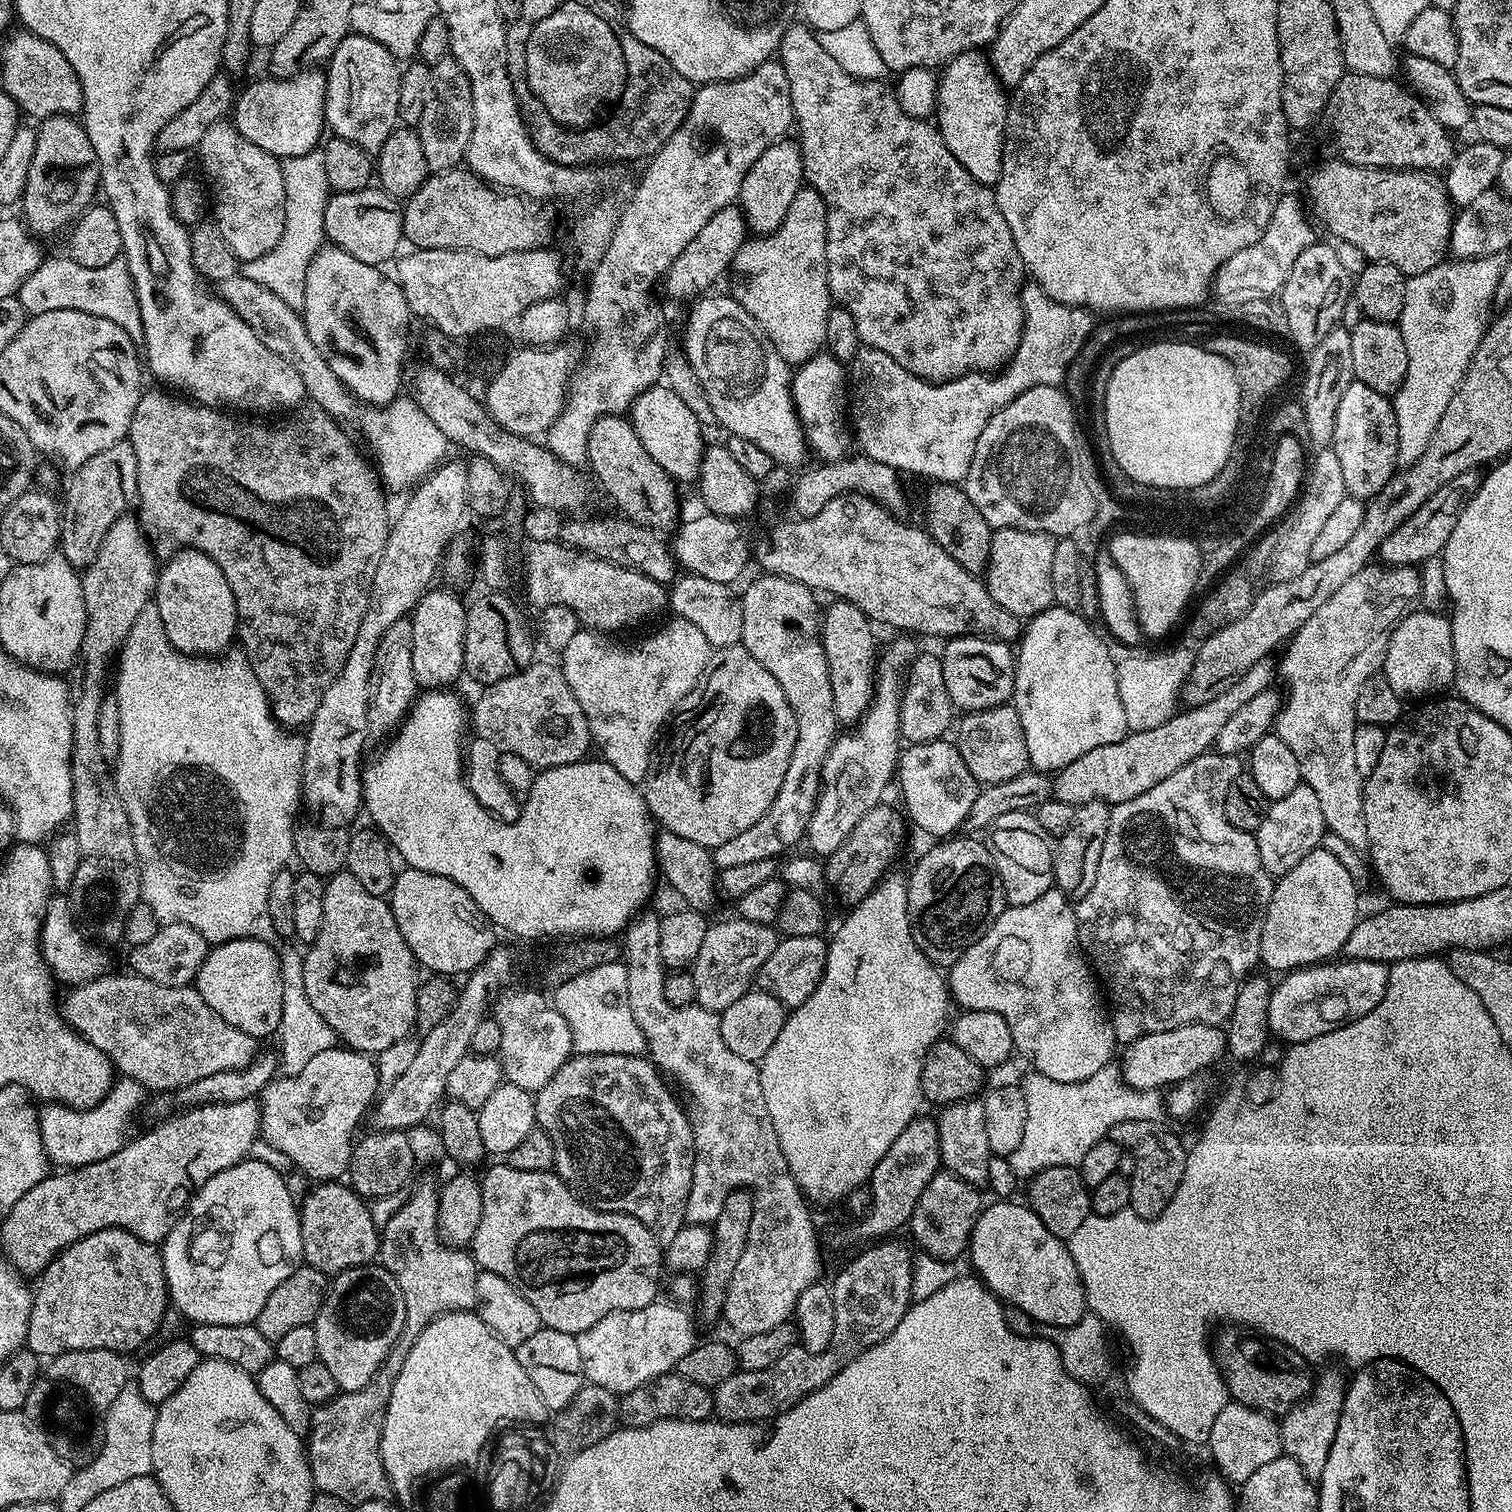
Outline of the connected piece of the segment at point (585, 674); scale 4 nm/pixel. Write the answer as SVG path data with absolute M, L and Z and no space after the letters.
M672 618L665 628L658 629L641 644L632 644L629 648L624 644L615 644L612 640L615 639L603 632L579 630L559 657L558 667L563 672L570 690L574 690L574 698L578 698L582 714L586 714L595 751L600 751L597 753L606 763L614 766L614 770L618 770L622 778L639 785L646 778L654 745L667 725L669 716L680 705L680 700L686 698L690 690L694 690L714 649L710 642L706 642L706 634L702 634L702 630L694 626L694 622L686 622L679 618Z

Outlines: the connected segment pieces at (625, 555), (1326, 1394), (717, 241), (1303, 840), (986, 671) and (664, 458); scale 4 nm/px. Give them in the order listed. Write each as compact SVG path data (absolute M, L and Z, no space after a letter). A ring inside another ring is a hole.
M580 518L569 519L572 521L570 521L569 524L562 525L560 528L561 537L559 536L559 539L563 541L563 543L567 545L567 547L575 548L576 551L578 552L587 552L591 555L598 557L600 560L608 560L612 564L619 564L621 568L633 567L638 572L645 572L647 576L650 577L651 580L657 581L659 582L659 584L663 584L665 586L671 585L673 580L676 579L678 575L678 563L675 557L673 556L673 551L671 550L671 547L667 543L666 545L664 545L664 540L662 537L660 537L663 535L657 534L653 529L643 527L641 526L641 524L636 524L632 520L629 520L627 518L615 518L616 520L576 520L576 519Z
M1324 1372L1320 1377L1315 1377L1312 1391L1283 1413L1279 1421L1283 1455L1298 1462L1298 1466L1302 1466L1302 1474L1306 1474L1313 1482L1319 1481L1322 1470L1326 1470L1326 1458L1330 1458L1330 1446L1338 1430L1338 1418L1344 1405L1345 1391L1346 1380L1336 1372Z
M728 205L714 214L696 238L678 254L662 281L662 289L674 300L691 301L704 293L731 267L738 250L748 238L747 224L739 205Z
M1302 782L1294 790L1290 790L1286 798L1269 803L1268 812L1262 818L1262 826L1258 826L1254 834L1258 858L1262 858L1262 866L1273 878L1282 877L1294 870L1294 866L1298 866L1298 862L1302 862L1306 854L1321 847L1325 831L1318 794L1314 794L1314 790L1310 790L1310 786Z
M957 636L945 644L948 645L939 653L939 658L953 709L967 714L1011 701L1016 677L1016 657L1011 643L986 636Z
M667 386L646 389L630 409L632 428L638 434L638 442L646 446L646 454L666 470L666 474L681 485L695 485L700 479L700 463L704 457L706 441L689 408ZM661 387L661 388L660 388ZM684 483L684 484L683 484Z

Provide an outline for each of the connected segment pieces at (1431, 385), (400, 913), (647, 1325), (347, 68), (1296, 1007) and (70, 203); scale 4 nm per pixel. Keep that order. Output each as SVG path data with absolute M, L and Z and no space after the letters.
M1499 254L1479 256L1473 260L1456 260L1452 264L1441 262L1422 274L1407 277L1406 302L1402 306L1398 327L1402 342L1406 342L1406 358L1410 363L1406 366L1406 378L1392 400L1398 422L1398 461L1401 465L1412 464L1422 458L1422 454L1426 454L1426 446L1430 446L1430 438L1434 438L1434 430L1438 430L1438 422L1446 406L1450 406L1450 398L1454 398L1454 390L1458 382L1462 382L1484 338L1484 330L1490 323L1488 300L1490 304L1490 298L1496 295L1504 261L1505 257Z
M405 867L396 873L390 903L394 922L398 922L406 946L410 946L417 965L421 969L429 968L429 973L445 978L463 977L487 960L492 949L497 947L498 932L492 921L478 910L474 898L450 878Z
M657 1302L638 1310L611 1312L606 1318L594 1322L590 1330L581 1332L576 1341L578 1354L582 1354L585 1381L623 1394L673 1371L676 1363L686 1358L698 1343L697 1321L694 1316L692 1321L687 1307L667 1303Z
M350 34L338 42L334 54L326 61L326 98L324 99L324 123L330 129L331 135L341 136L350 142L358 142L362 150L379 153L382 142L390 138L397 128L400 119L398 94L400 93L401 65L395 56L382 46L382 42L374 42L374 38L366 38Z
M1341 959L1341 964L1337 962L1321 962L1311 965L1307 968L1297 968L1285 975L1281 984L1277 983L1272 990L1270 998L1270 1014L1268 1015L1268 1031L1273 1037L1276 1036L1280 1040L1285 1040L1285 1045L1291 1046L1301 1044L1302 1042L1310 1042L1310 1038L1318 1038L1322 1034L1330 1034L1334 1030L1338 1030L1342 1026L1346 1026L1350 1022L1354 1022L1358 1018L1362 1018L1366 1014L1370 1014L1370 1010L1374 1010L1374 1006L1378 1006L1378 1002L1382 1002L1382 998L1386 994L1386 986L1388 985L1388 969L1389 965L1379 964L1378 962L1366 962L1365 960Z
M51 116L39 121L36 128L36 149L34 162L30 162L30 174L26 178L26 190L20 200L19 207L24 208L23 223L29 232L37 238L56 236L60 231L71 229L85 210L98 196L100 166L96 162L94 146L90 146L90 138L86 134L83 123L76 116Z

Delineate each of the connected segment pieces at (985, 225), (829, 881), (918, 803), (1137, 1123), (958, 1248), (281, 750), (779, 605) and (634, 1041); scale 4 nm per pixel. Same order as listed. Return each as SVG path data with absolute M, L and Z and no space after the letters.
M793 22L793 23L792 23L792 24L791 24L791 25L790 25L790 26L789 26L789 27L788 27L788 29L787 29L787 30L786 30L786 34L782 34L782 42L781 42L781 43L780 43L780 46L779 46L779 49L778 49L778 59L779 59L779 62L780 62L780 64L781 64L781 65L782 65L782 66L783 66L783 67L784 67L784 73L785 73L785 74L786 74L786 78L787 78L787 79L788 79L788 81L789 81L789 82L790 82L790 98L791 98L791 99L792 99L792 115L793 115L793 117L795 117L795 119L796 119L796 120L797 120L797 121L798 121L798 128L799 128L799 124L800 124L800 136L799 136L799 135L798 135L798 143L799 143L799 146L800 146L800 153L801 153L801 154L802 154L802 158L803 158L803 159L804 159L804 179L805 179L805 181L806 181L806 184L807 184L807 187L810 187L810 188L813 188L813 189L814 189L814 190L818 190L818 194L822 194L822 202L826 202L826 206L827 206L827 207L828 207L828 213L827 213L827 214L826 214L826 270L827 270L827 271L828 271L828 292L829 292L829 294L830 294L830 295L832 295L832 299L833 299L833 301L835 301L835 303L836 303L836 304L837 304L837 305L839 305L839 307L842 307L842 308L845 308L845 310L847 310L847 312L848 312L848 313L849 313L849 314L850 314L850 318L854 318L854 326L855 326L855 327L856 327L856 329L857 329L857 330L858 330L858 338L859 338L859 339L860 339L860 343L861 343L861 345L863 345L863 347L866 347L866 348L873 348L873 349L874 349L874 350L882 350L882 354L890 354L890 358L894 358L894 362L898 362L898 366L902 366L902 370L906 370L906 371L907 371L907 372L909 372L909 373L910 373L910 374L914 374L914 375L915 375L915 376L917 376L917 377L918 377L918 378L922 378L922 379L923 379L923 380L930 380L930 381L933 381L933 382L939 382L939 381L941 381L941 380L957 380L957 378L958 378L958 377L959 377L959 376L966 376L966 375L968 375L968 373L970 373L970 372L983 372L983 373L985 373L985 374L992 374L992 373L995 373L995 372L996 372L996 371L997 371L997 370L999 370L999 369L1001 369L1001 368L1003 368L1003 367L1004 367L1004 365L1005 365L1005 364L1007 364L1007 363L1008 363L1008 360L1009 360L1009 359L1010 359L1010 358L1011 358L1011 357L1012 357L1012 355L1014 355L1014 353L1016 353L1016 347L1017 347L1017 346L1018 346L1018 345L1020 345L1020 335L1021 335L1021 334L1022 334L1022 330L1023 330L1023 329L1024 329L1024 311L1023 311L1023 310L1022 310L1022 302L1021 302L1021 301L1020 301L1020 289L1021 289L1021 288L1023 288L1023 287L1024 287L1024 285L1025 285L1025 283L1026 283L1026 269L1025 269L1025 267L1024 267L1024 263L1023 263L1023 262L1022 262L1022 258L1021 258L1021 257L1020 257L1020 255L1019 255L1019 254L1018 254L1018 246L1014 246L1014 234L1010 234L1010 226L1006 226L1006 218L1002 218L1002 210L998 210L998 202L997 202L997 201L996 201L996 193L995 193L995 191L993 191L993 189L992 189L992 188L991 188L991 187L989 187L989 185L986 185L986 184L980 184L980 183L979 183L979 182L978 182L978 181L976 181L976 179L974 179L974 177L973 177L973 176L972 176L972 175L970 175L970 174L969 174L969 172L967 172L967 171L966 171L966 170L965 170L965 168L964 168L964 167L963 167L963 166L962 166L962 162L958 162L958 158L954 158L954 154L950 154L950 150L949 150L949 149L948 149L948 147L947 147L947 146L946 146L946 145L944 145L944 140L943 140L943 138L942 138L942 137L940 137L940 133L939 133L939 131L937 131L937 129L936 129L936 128L935 128L935 127L933 127L933 125L932 125L932 124L931 124L931 123L928 123L928 122L927 122L927 121L926 121L926 120L925 120L925 119L916 119L916 118L914 118L914 117L912 117L912 116L908 116L908 115L907 115L907 113L905 113L905 112L904 112L904 110L903 110L903 108L902 108L902 106L901 106L901 105L900 105L900 104L899 104L899 102L898 102L898 100L897 100L897 93L896 93L896 92L895 92L895 91L892 91L892 90L890 90L890 92L888 92L888 88L887 88L887 86L886 86L886 85L887 85L887 83L884 83L884 82L881 82L881 81L878 81L878 80L858 80L858 79L856 79L856 77L855 77L855 76L851 76L851 75L850 75L850 74L846 74L846 70L842 70L842 66L838 66L838 62L834 62L834 58L830 58L830 54L826 54L826 50L822 50L822 46L821 46L821 45L820 45L820 42L819 42L819 39L817 39L817 37L816 37L816 36L815 36L815 35L814 35L814 32L813 32L813 29L812 29L812 28L810 28L810 27L808 27L808 26L805 26L805 25L804 25L804 24L803 24L803 23L800 23L800 22Z
M881 802L872 808L850 830L850 838L838 846L838 850L827 853L824 865L824 883L829 889L836 891L836 896L847 906L859 904L862 898L869 896L877 884L884 878L892 864L892 855L900 848L904 840L904 824L906 820L899 811L887 808L887 803Z
M948 738L921 744L909 743L900 754L898 784L899 780L900 796L904 799L903 811L907 819L911 823L913 820L926 835L936 836L932 838L948 838L959 833L956 831L965 827L970 810L974 806L974 798L978 798L981 790L974 774L966 770L962 754Z
M1127 1120L1126 1122L1118 1122L1118 1126L1111 1128L1107 1134L1107 1139L1113 1140L1115 1144L1120 1145L1121 1149L1127 1150L1136 1160L1130 1177L1132 1182L1130 1207L1144 1220L1155 1220L1157 1216L1162 1214L1162 1210L1166 1210L1166 1206L1170 1206L1170 1198L1174 1198L1174 1194L1182 1182L1182 1174L1186 1170L1186 1162L1188 1161L1186 1144L1183 1144L1170 1129L1163 1128L1162 1125L1163 1123L1155 1120Z
M941 1170L922 1190L922 1198L914 1206L914 1214L910 1221L912 1236L916 1239L915 1247L921 1248L929 1257L944 1261L955 1261L956 1256L964 1256L976 1219L980 1217L982 1203L977 1185L968 1184L952 1172Z
M149 602L142 610L142 614L138 614L138 619L134 621L134 626L130 626L130 634L126 634L124 644L118 653L118 667L114 672L114 680L116 676L116 689L114 695L118 702L118 714L120 715L120 729L122 730L122 738L120 739L120 753L114 762L114 775L116 777L116 789L122 798L122 802L126 806L126 814L130 818L130 830L134 838L134 846L136 847L136 862L140 866L140 899L143 903L150 906L150 910L154 910L154 914L160 919L161 924L185 924L186 926L194 926L194 930L198 930L198 934L202 934L202 938L206 938L209 945L225 944L228 940L266 940L269 942L277 939L274 926L271 925L270 914L267 913L267 895L270 891L271 880L276 874L288 864L294 856L292 846L292 833L294 831L294 823L292 824L292 807L296 804L296 799L302 796L302 777L304 775L304 741L299 735L293 734L291 731L285 730L281 725L272 719L272 705L268 702L268 696L261 686L260 680L254 674L254 670L248 664L248 658L240 650L229 650L219 658L205 658L202 656L184 656L174 646L170 646L170 642L166 638L166 630L162 618L158 614L158 606L155 602Z
M767 574L759 575L744 594L741 593L741 645L751 656L758 658L758 662L762 662L762 666L766 666L774 678L778 678L778 686L782 686L783 693L794 710L796 741L786 778L770 810L766 810L766 814L762 814L754 826L730 838L730 842L722 842L722 846L711 849L717 869L776 860L792 850L787 848L792 848L799 840L801 843L805 839L810 814L820 793L820 771L826 754L838 735L826 654L820 645L821 613L818 608L816 612L815 598L817 599L813 589L807 588L805 584L787 580L784 576Z
M627 963L594 966L586 974L578 974L555 989L556 1009L566 1018L572 1031L572 1046L577 1053L626 1054L639 1056L645 1051L644 1035L630 1014L630 994L626 986Z

